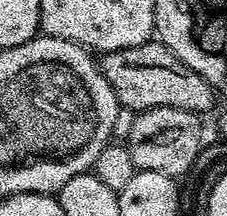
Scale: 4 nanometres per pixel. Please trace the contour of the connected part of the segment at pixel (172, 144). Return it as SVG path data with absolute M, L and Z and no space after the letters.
M149 108L138 111L132 118L135 119L127 130L125 145L129 156L133 156L136 171L161 172L176 180L182 179L182 174L192 173L191 165L198 160L199 149L203 146L203 126L199 123L200 115L196 111L185 108Z

